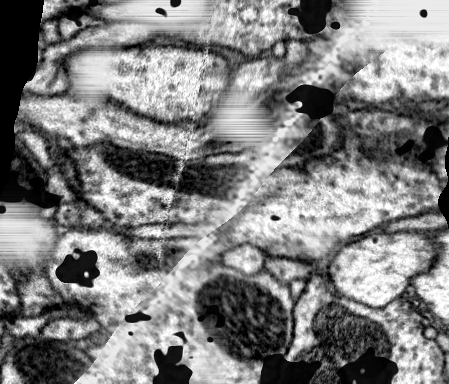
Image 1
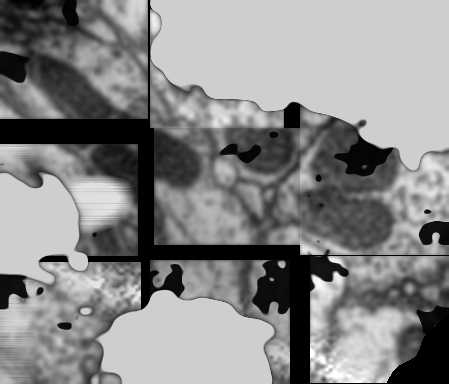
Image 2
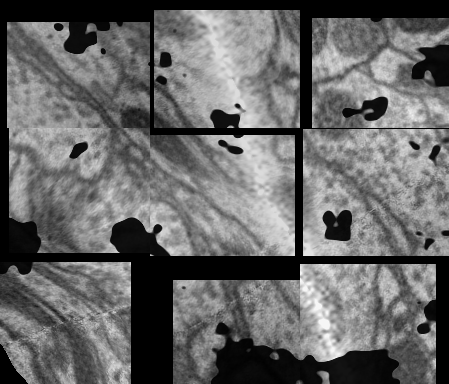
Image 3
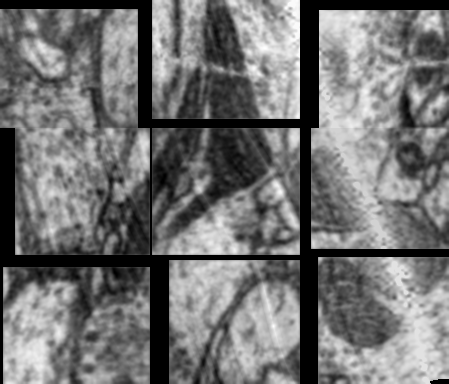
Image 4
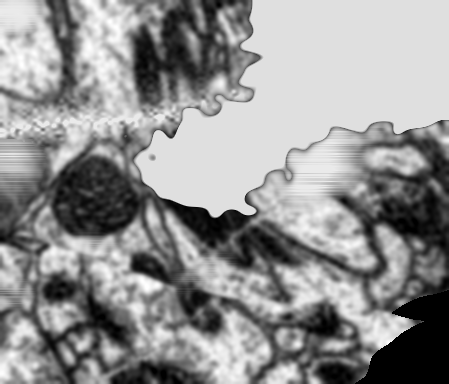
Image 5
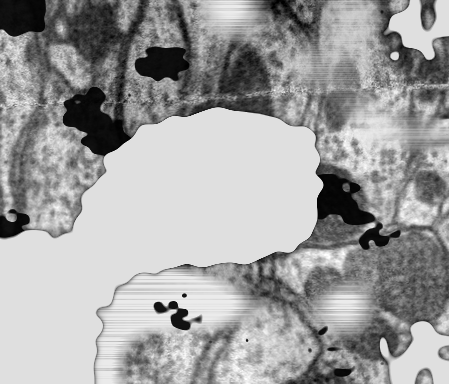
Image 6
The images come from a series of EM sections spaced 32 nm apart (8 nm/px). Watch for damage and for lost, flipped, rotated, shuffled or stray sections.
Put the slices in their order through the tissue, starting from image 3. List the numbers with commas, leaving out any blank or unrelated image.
3, 2, 1, 4, 6, 5

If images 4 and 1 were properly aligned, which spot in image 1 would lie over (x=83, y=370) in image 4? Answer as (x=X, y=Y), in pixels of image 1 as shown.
(x=416, y=120)

